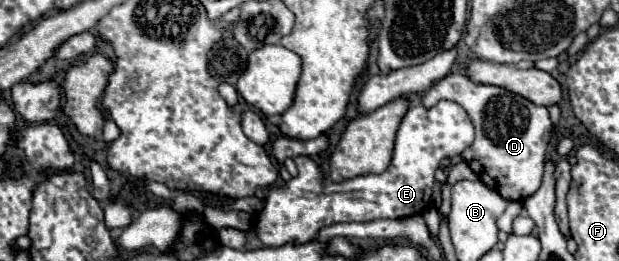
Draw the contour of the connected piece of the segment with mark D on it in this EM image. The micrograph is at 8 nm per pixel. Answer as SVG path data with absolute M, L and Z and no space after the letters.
M450 73L432 85L422 97L424 107L436 105L440 99L456 101L466 109L474 127L476 139L462 153L466 163L470 163L480 179L504 199L520 201L530 197L542 185L546 149L552 137L552 121L546 107L538 107L532 101L506 91L502 87L474 83L466 75Z

